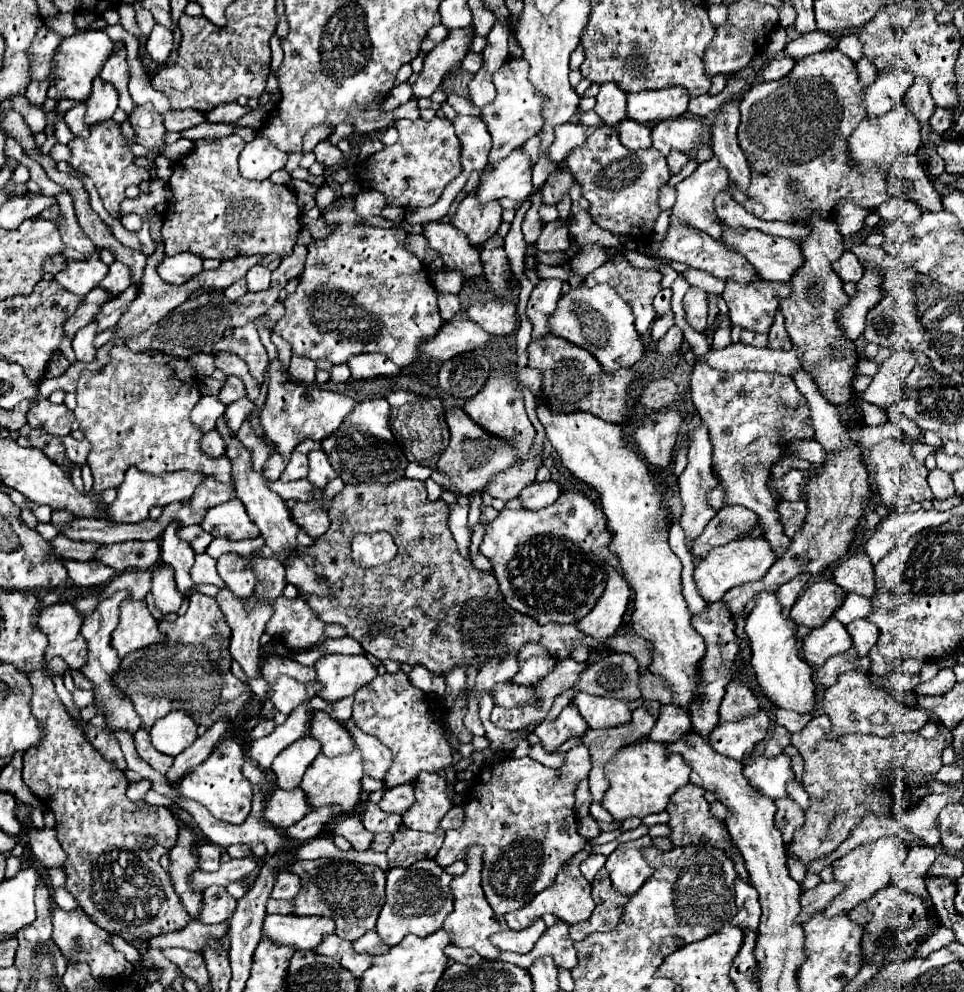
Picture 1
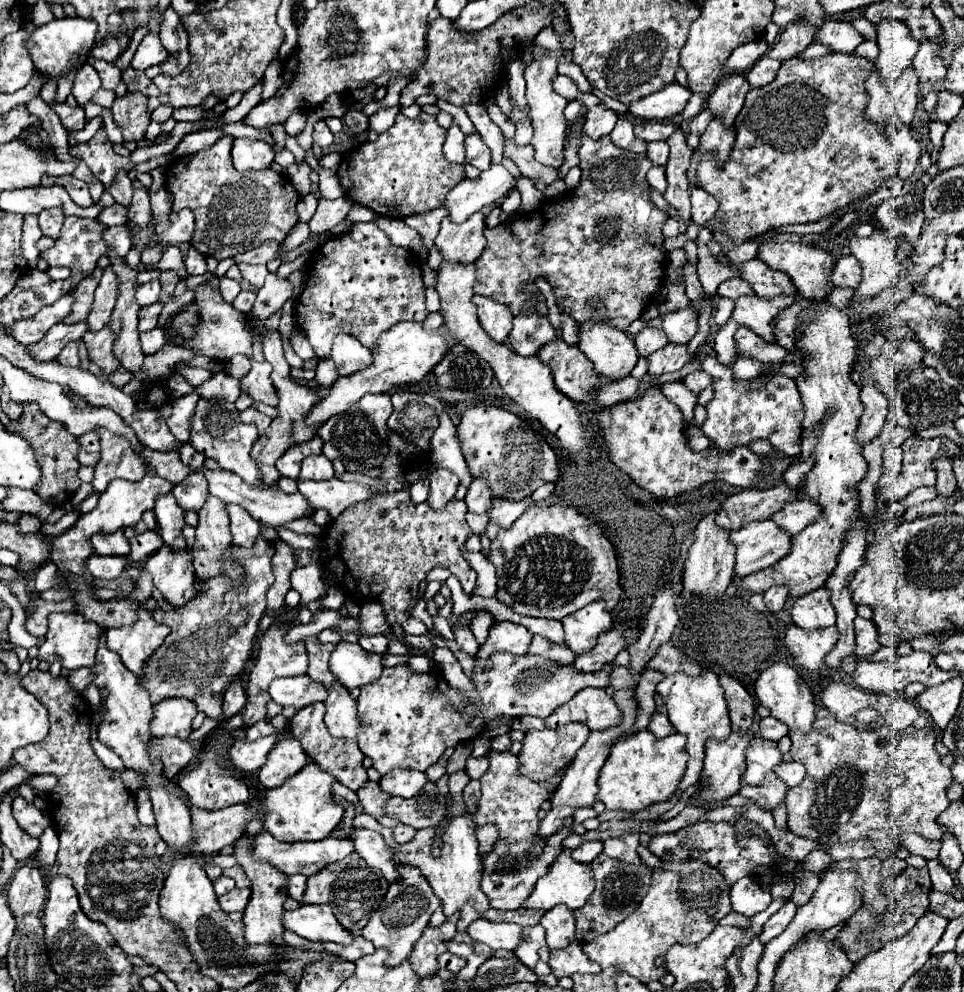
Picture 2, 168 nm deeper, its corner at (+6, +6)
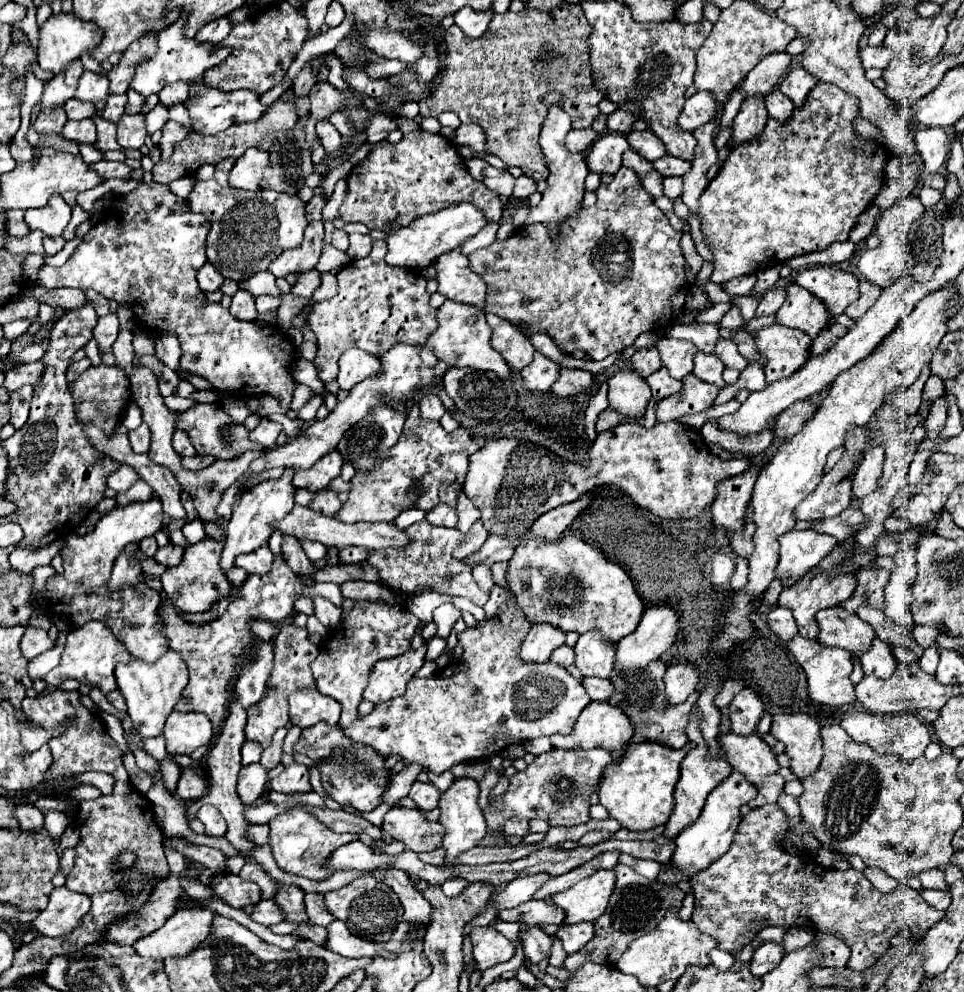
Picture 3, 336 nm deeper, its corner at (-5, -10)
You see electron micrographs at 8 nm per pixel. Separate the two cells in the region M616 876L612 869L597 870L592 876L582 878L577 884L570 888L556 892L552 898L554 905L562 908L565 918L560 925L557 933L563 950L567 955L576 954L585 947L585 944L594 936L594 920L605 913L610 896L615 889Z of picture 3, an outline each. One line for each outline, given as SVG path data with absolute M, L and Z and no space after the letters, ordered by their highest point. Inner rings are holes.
M612 869L597 870L592 876L582 878L570 888L556 892L551 898L554 905L565 912L562 923L597 920L605 913L615 882L616 876Z
M593 922L562 923L554 935L559 938L558 940L567 955L576 954L593 938L594 924Z

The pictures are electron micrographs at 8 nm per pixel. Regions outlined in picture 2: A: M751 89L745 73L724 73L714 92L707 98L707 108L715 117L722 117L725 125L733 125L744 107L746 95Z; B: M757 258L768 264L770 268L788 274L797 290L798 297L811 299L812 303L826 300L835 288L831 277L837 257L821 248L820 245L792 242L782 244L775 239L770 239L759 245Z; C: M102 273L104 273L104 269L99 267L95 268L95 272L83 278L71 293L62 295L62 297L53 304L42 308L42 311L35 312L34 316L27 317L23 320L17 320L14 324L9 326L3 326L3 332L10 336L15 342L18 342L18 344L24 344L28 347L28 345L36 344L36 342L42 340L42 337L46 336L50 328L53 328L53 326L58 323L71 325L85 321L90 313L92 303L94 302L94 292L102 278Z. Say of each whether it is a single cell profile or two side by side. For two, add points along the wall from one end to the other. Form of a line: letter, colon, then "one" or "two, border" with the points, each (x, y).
A: one
B: one
C: two, border (71, 293), (73, 303), (61, 322)

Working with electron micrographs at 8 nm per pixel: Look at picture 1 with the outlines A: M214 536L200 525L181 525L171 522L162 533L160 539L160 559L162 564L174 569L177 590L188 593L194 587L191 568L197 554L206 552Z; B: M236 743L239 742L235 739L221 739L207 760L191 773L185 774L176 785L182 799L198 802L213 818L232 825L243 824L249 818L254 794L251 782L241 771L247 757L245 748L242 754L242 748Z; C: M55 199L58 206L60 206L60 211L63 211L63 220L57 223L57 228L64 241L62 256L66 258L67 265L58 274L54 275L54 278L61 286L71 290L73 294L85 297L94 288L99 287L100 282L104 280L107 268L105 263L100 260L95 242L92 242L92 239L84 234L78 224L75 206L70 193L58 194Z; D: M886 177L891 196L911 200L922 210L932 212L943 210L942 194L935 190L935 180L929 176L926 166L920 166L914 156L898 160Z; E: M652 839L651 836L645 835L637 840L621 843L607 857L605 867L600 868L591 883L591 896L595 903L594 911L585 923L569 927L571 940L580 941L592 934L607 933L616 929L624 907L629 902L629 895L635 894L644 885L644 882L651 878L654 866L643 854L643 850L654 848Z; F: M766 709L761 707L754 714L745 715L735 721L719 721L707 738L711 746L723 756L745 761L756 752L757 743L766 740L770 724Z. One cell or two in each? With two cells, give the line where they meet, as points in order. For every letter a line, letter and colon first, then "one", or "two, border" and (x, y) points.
A: two, border (181, 525), (177, 529), (176, 535), (185, 541), (196, 554)
B: one
C: two, border (97, 251), (88, 260), (66, 259)
D: one
E: two, border (605, 867), (612, 887), (617, 892), (628, 895)
F: one

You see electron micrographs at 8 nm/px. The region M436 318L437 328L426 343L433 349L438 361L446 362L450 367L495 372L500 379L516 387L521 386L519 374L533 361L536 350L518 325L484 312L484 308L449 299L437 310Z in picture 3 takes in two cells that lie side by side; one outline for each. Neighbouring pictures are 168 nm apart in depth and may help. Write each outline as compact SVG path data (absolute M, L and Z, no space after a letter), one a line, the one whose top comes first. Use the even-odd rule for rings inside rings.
M448 299L437 310L436 318L437 328L426 343L433 349L438 361L446 362L450 367L469 367L475 370L495 372L500 379L516 387L521 386L519 376L514 375L503 356L491 345L492 330L487 325L484 308Z
M486 313L486 322L492 330L491 345L503 356L514 375L519 376L521 370L533 361L536 352L529 337L520 332L518 325L499 316Z

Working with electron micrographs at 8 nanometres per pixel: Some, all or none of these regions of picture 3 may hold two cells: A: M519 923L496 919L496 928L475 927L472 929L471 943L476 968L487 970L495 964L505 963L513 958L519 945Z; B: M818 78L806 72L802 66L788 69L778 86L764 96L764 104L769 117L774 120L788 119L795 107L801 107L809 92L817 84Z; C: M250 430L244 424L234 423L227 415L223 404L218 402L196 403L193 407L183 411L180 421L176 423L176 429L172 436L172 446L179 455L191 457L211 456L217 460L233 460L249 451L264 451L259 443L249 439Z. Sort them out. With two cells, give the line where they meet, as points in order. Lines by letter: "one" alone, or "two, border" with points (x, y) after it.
A: two, border (495, 929), (506, 936), (515, 947)
B: two, border (775, 87), (786, 96), (795, 106)
C: two, border (176, 428), (178, 427), (185, 432), (196, 454)

